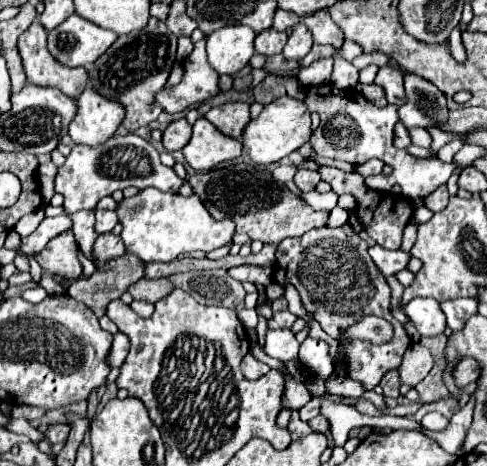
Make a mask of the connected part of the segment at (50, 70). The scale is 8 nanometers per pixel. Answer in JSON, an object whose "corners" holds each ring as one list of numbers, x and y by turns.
{"corners":[[34,22,18,38,20,56,30,84,36,86,56,86,66,96,78,98,88,82,86,68,66,68,54,60,46,48,46,30,40,22]]}

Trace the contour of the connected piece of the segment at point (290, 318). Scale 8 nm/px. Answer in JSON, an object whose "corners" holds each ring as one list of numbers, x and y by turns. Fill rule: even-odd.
{"corners":[[276,312,272,316,272,320,268,320,268,328,292,328,292,324,296,322,296,316,292,312]]}

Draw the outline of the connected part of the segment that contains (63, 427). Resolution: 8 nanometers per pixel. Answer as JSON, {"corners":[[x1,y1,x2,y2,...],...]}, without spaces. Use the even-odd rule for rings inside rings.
{"corners":[[54,424,54,426,48,426,46,440,52,442,52,444,58,444,58,442,66,440,68,434,70,434,70,426,68,424]]}

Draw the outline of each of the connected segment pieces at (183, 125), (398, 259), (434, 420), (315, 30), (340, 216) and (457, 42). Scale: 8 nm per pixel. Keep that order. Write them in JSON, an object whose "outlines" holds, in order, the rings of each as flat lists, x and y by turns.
{"outlines":[[[180,118,180,120,172,122,172,124,164,130,162,144,164,144,164,148,166,148,168,152,182,150,182,148,188,144,190,136,192,136,192,126,190,126,184,118]],[[372,246,368,250,368,254,372,256,374,264,378,266,378,270,384,276,392,276,392,274,404,270,406,264,408,264,408,260,410,260,410,254,408,252,402,252,402,250,386,250,382,246]],[[436,412,427,413,421,420,421,424,428,430,440,431,444,430,448,425,449,419]],[[318,12,318,14,310,14,306,18,302,18,302,22,308,26,308,30,314,36,316,44,330,44,334,46,334,50,338,52,344,44,344,34,342,30,334,24,334,20,330,18,328,12]],[[334,208,334,210,330,212,330,220,328,220,328,226,330,226,330,228,342,226,342,224,346,224,346,222,348,222,348,218,350,218,350,212,348,212,348,210,342,210,342,208]],[[459,25,452,30,449,38,449,48,452,56,459,63,463,63,466,60,466,54,461,41,461,31]]]}

